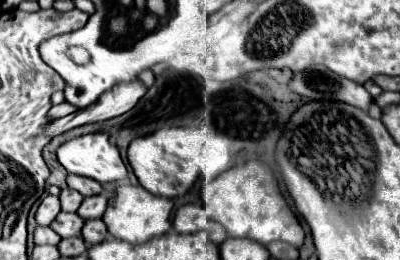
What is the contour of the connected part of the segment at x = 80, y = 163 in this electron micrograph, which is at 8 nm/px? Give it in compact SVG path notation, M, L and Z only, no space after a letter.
M105 132L85 134L61 144L57 160L67 172L93 178L99 184L117 182L127 176L119 150L109 142L109 134Z

